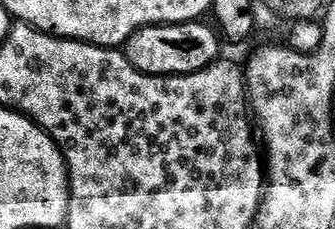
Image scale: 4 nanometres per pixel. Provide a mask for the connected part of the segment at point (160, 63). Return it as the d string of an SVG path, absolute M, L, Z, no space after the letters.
M206 22L160 23L153 27L143 27L134 31L125 44L125 54L129 62L147 75L188 75L200 71L220 58L220 36L214 26Z

